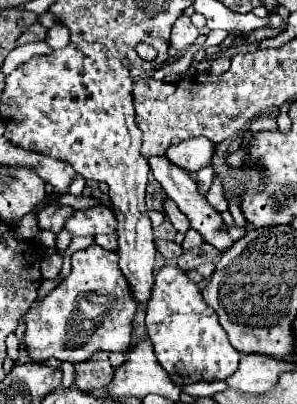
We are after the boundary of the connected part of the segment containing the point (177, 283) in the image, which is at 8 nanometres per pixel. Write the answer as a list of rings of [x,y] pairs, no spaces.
[[[163,266],[159,270],[153,284],[153,296],[147,304],[145,324],[159,364],[177,386],[225,380],[237,370],[241,352],[229,344],[217,314],[205,304],[197,284],[193,284],[183,270],[175,266]]]

